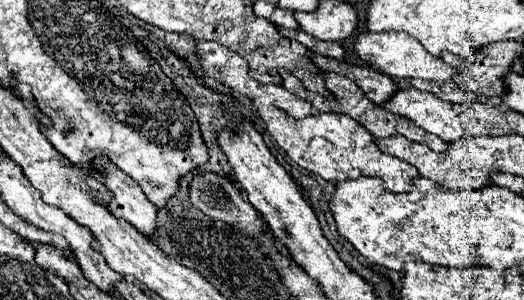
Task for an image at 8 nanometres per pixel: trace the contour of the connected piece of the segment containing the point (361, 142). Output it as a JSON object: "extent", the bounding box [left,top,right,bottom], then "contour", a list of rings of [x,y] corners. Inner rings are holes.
{"extent":[258,104,418,188],"contour":[[[268,104],[258,106],[258,116],[264,120],[268,134],[278,142],[278,146],[300,166],[314,174],[318,174],[324,180],[334,182],[336,178],[360,178],[360,176],[376,176],[388,184],[388,188],[412,188],[412,178],[418,176],[418,170],[410,166],[404,160],[398,160],[394,156],[388,156],[380,152],[380,148],[374,144],[374,138],[370,132],[350,120],[350,116],[344,114],[312,114],[308,118],[292,118],[280,108]],[[396,182],[404,182],[406,186],[392,186]]]}

